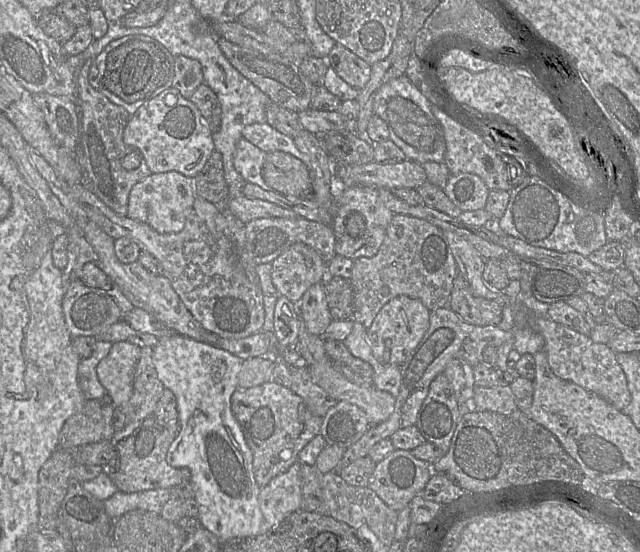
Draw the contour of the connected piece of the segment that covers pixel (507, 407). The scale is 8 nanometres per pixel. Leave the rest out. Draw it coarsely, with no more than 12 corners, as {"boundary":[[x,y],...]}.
{"boundary":[[508,384],[475,387],[474,409],[517,410]]}

